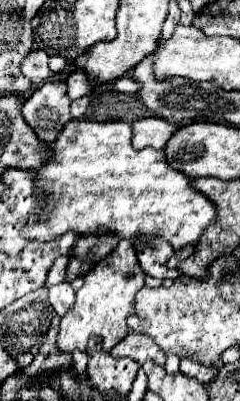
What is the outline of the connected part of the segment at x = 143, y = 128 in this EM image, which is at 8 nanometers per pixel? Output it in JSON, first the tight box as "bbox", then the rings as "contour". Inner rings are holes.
{"bbox":[132,118,178,150],"contour":[[[142,118],[132,124],[134,136],[132,146],[134,148],[156,148],[162,150],[168,144],[168,138],[178,130],[178,126],[172,126],[168,120],[162,118]]]}

